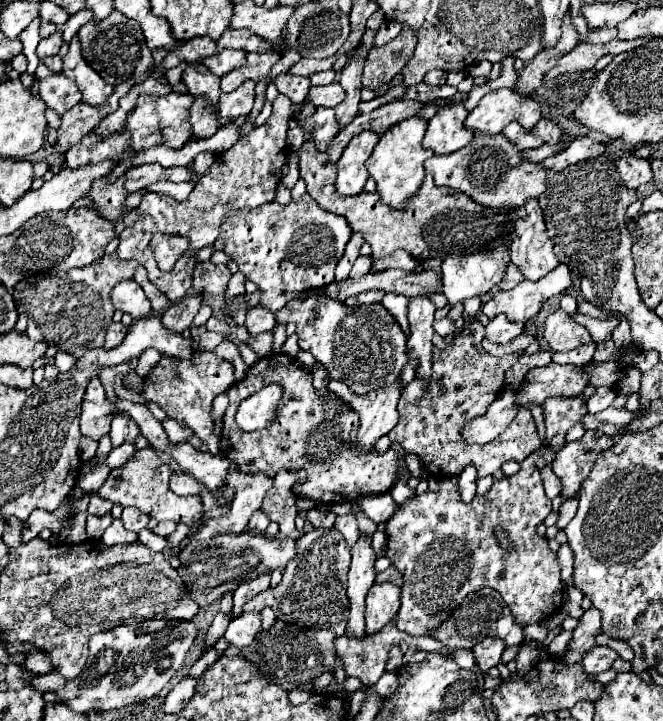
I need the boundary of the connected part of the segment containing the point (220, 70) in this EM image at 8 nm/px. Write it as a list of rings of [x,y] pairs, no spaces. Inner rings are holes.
[[[224,49],[222,53],[210,55],[204,59],[204,65],[218,77],[222,77],[224,73],[240,67],[244,63],[246,51],[236,51],[236,49]]]

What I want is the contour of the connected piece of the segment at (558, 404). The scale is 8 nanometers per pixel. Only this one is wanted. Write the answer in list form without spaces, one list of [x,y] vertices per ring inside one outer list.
[[[572,397],[572,399],[548,399],[544,403],[544,417],[546,417],[546,439],[554,453],[566,445],[564,435],[566,431],[582,419],[586,411],[586,399]]]

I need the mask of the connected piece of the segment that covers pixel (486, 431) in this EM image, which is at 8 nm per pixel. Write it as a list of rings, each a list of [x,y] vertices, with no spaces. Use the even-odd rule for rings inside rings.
[[[508,389],[502,391],[496,397],[496,401],[486,409],[484,415],[472,417],[462,429],[464,441],[468,445],[474,445],[474,443],[490,443],[492,439],[496,439],[517,414],[517,406],[514,404],[515,394]]]

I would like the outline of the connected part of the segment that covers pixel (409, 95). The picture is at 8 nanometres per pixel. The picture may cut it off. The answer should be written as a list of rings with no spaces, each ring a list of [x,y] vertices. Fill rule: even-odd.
[[[424,82],[409,87],[406,94],[398,100],[414,99],[424,103],[431,102],[434,99],[448,99],[457,93],[457,87],[447,84],[442,86],[430,86]]]

